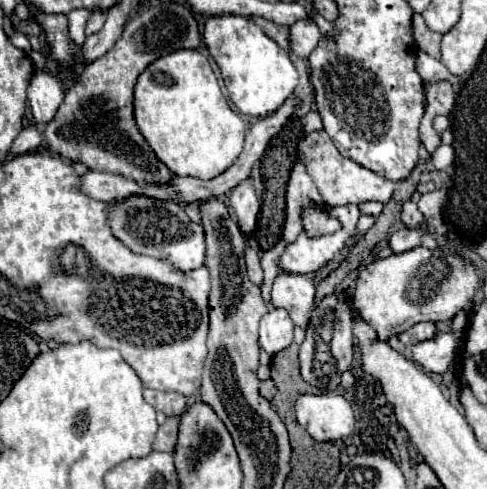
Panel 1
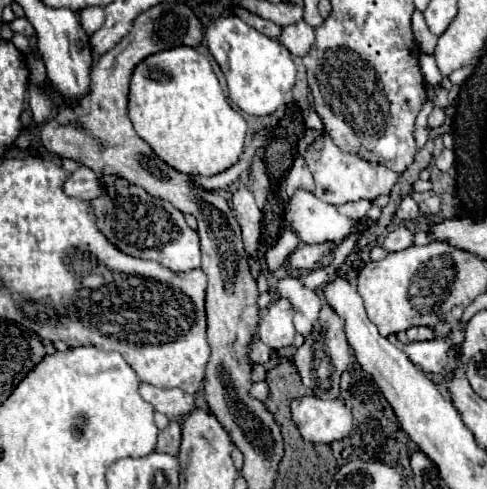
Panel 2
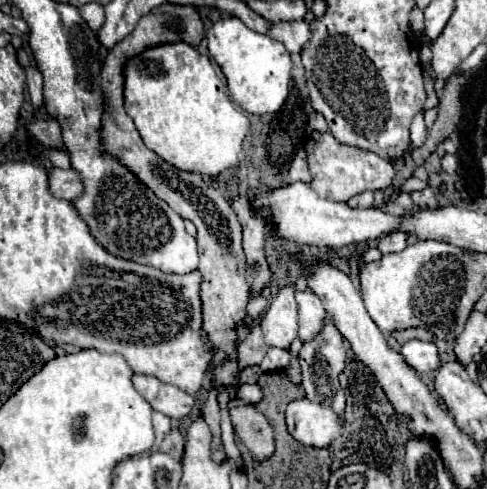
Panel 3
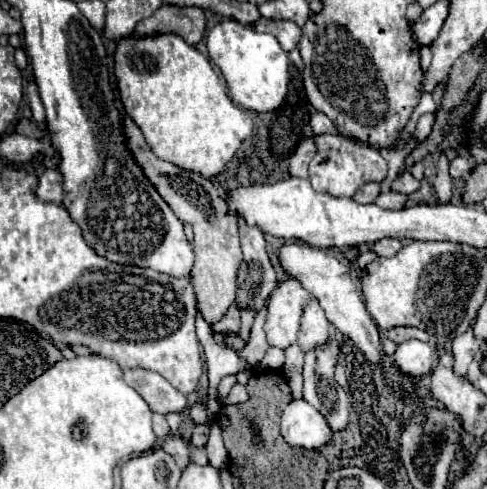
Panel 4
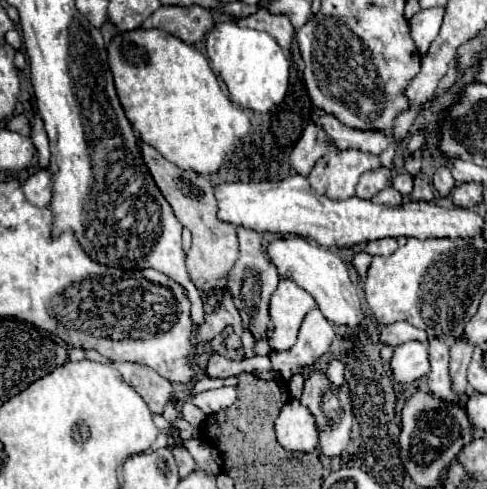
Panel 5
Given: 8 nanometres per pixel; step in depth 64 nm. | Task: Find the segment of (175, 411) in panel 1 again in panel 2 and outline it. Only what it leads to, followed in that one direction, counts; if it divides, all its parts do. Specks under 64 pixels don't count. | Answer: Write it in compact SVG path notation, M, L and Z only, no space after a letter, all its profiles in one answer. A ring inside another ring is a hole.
M140 384L140 394L146 402L150 402L154 406L156 412L166 414L170 420L180 420L182 416L186 416L194 410L194 396L190 396L178 388L162 390L162 388L156 388L150 384Z

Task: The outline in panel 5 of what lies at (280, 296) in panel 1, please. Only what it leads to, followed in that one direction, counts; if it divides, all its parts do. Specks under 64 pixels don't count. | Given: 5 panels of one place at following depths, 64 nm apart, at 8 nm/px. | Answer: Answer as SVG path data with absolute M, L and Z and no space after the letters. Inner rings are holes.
M312 308L304 318L298 334L298 342L284 352L276 352L270 362L278 380L288 382L290 376L302 368L312 366L320 356L324 356L334 338L332 324L324 318L320 308Z

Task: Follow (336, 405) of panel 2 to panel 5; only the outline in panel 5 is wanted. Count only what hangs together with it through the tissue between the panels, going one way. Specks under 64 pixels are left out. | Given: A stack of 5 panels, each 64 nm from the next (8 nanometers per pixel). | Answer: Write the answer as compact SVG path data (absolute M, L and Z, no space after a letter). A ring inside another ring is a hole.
M296 398L284 404L282 412L276 418L276 438L286 450L314 452L318 450L318 428L316 420L312 420L312 412L304 408Z

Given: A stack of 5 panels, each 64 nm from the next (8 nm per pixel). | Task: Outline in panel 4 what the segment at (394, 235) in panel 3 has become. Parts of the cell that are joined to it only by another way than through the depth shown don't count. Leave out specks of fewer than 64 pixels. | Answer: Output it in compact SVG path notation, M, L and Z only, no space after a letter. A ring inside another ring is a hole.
M382 238L372 246L372 250L376 250L378 256L394 256L400 248L402 248L402 242L396 238Z

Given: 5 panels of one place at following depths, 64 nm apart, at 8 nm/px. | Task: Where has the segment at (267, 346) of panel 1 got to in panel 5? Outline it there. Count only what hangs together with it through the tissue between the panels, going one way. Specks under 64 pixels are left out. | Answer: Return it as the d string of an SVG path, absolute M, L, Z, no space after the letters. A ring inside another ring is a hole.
M280 280L270 298L270 320L274 328L268 330L268 344L272 350L288 350L296 344L296 336L304 316L316 306L314 298L302 290L294 280Z

